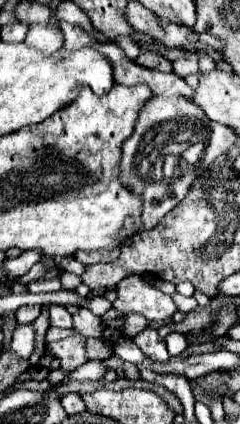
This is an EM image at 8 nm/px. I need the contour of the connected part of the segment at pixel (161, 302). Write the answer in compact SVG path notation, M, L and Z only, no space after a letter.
M135 273L119 281L113 307L125 317L131 313L139 313L145 315L149 321L165 321L177 311L177 305L169 295L149 285L147 281L143 281L141 275Z

